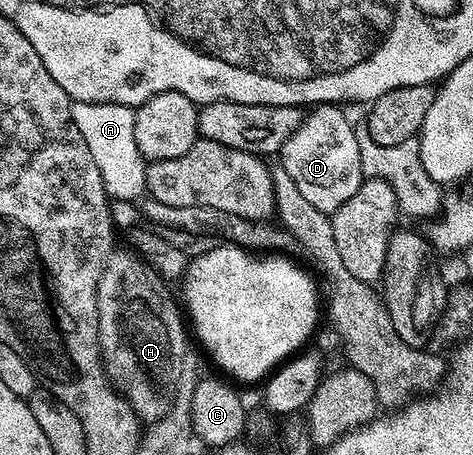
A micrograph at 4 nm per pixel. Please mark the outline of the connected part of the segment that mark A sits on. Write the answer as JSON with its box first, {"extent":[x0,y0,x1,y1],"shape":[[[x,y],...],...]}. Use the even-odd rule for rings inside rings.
{"extent":[73,102,147,201],"shape":[[[77,102],[73,104],[73,121],[75,126],[79,126],[79,134],[83,134],[83,142],[87,142],[87,150],[91,150],[91,158],[95,158],[95,166],[99,166],[99,174],[105,183],[106,193],[114,201],[133,199],[136,201],[146,191],[147,161],[135,146],[134,109],[128,104]]]}

